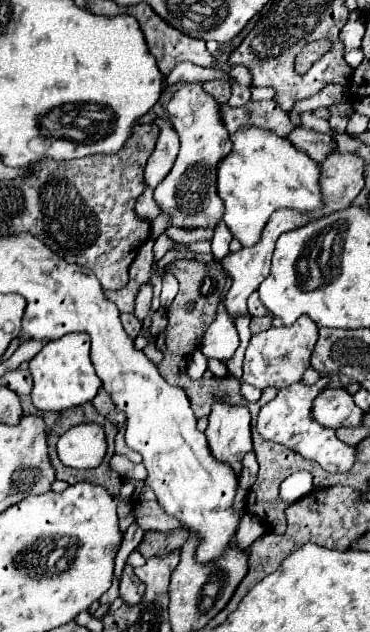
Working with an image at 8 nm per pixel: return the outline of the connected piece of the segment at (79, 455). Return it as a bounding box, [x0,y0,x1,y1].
[57,423,105,469]

